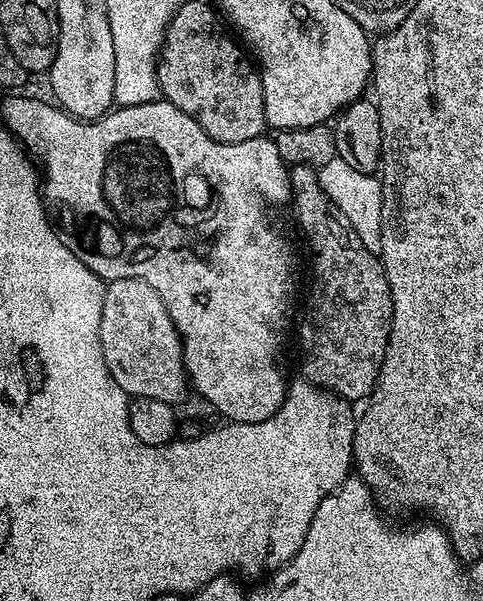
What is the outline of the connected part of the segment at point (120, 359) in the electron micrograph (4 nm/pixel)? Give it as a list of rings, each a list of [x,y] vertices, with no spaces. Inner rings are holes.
[[[135,278],[111,280],[105,284],[99,338],[103,358],[126,396],[180,405],[185,388],[187,392],[181,336],[171,322],[163,298],[159,298],[151,285]]]

